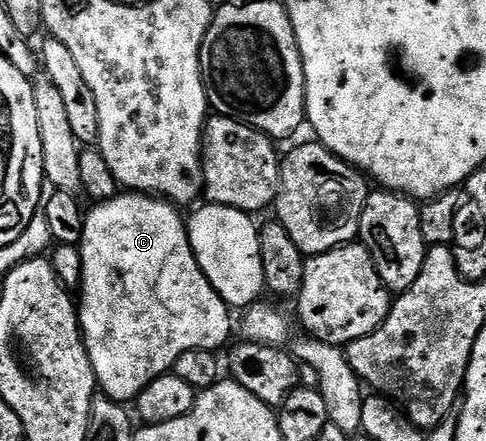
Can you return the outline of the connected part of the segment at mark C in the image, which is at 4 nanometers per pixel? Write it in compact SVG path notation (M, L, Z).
M119 193L113 199L103 199L95 202L93 206L94 208L91 211L89 208L85 212L86 224L84 225L84 233L80 244L82 253L82 285L80 298L76 303L78 323L82 326L82 340L86 346L88 357L92 361L94 378L101 394L107 395L110 399L115 399L117 403L126 405L129 404L129 399L130 402L137 400L143 389L148 385L152 385L152 381L156 381L156 377L173 372L174 362L176 357L180 357L180 353L188 353L188 349L204 349L205 351L217 352L219 350L218 347L224 346L223 348L225 348L231 342L230 315L232 315L232 311L231 308L227 307L223 299L218 296L216 289L212 289L208 277L204 277L204 273L196 261L194 250L190 244L187 220L184 215L182 219L181 213L178 212L181 210L175 204L168 203L165 199L153 195Z

